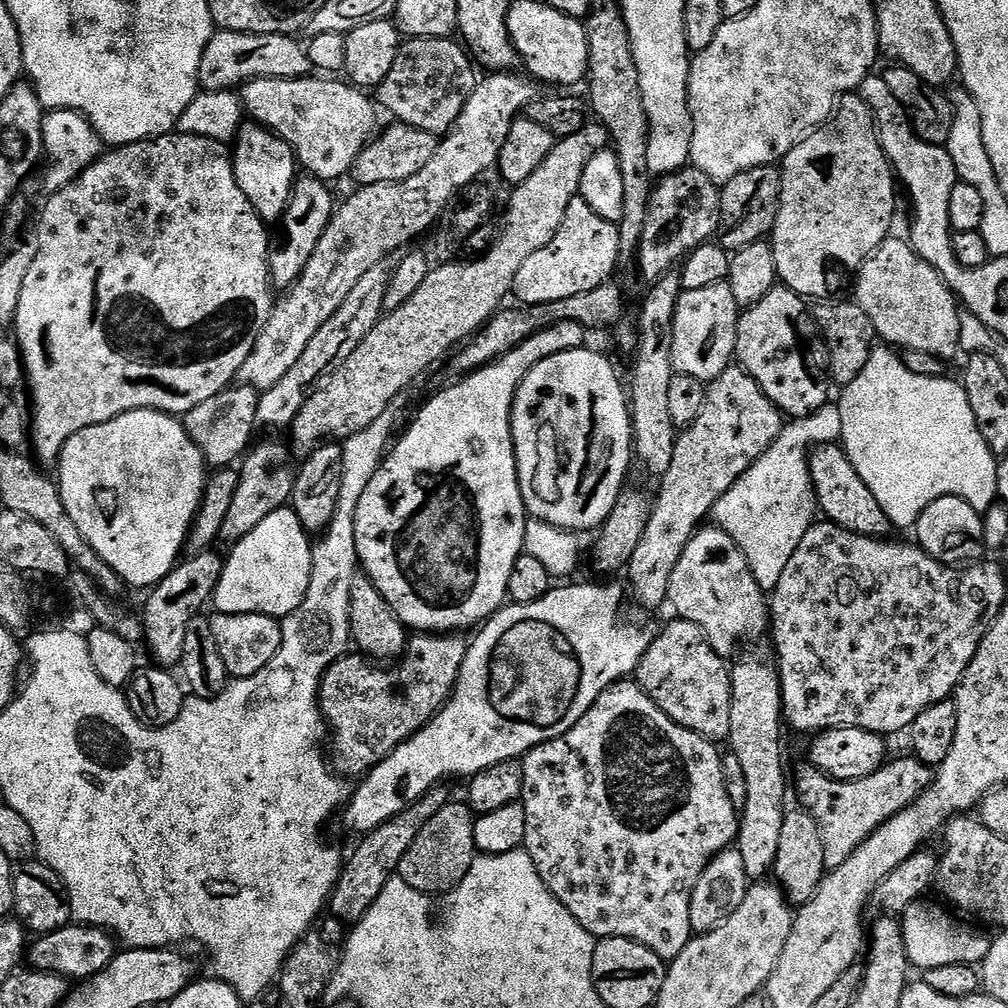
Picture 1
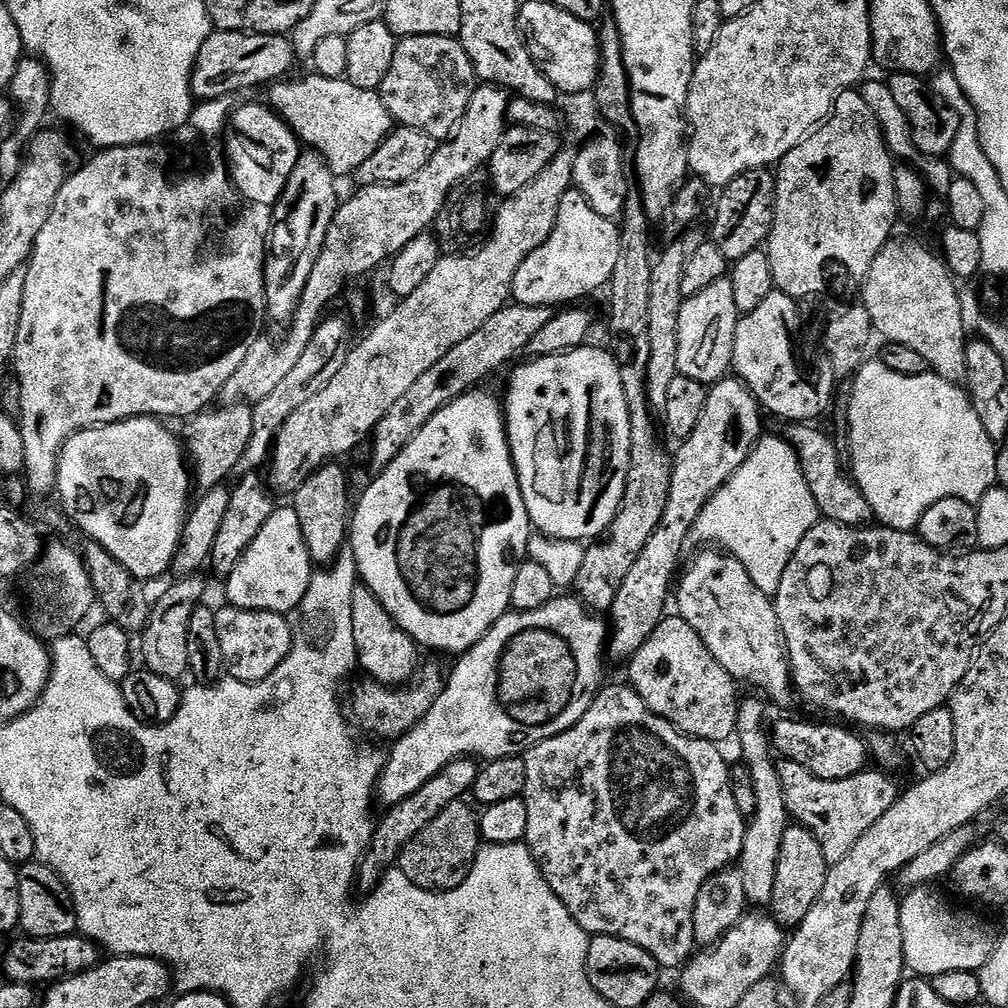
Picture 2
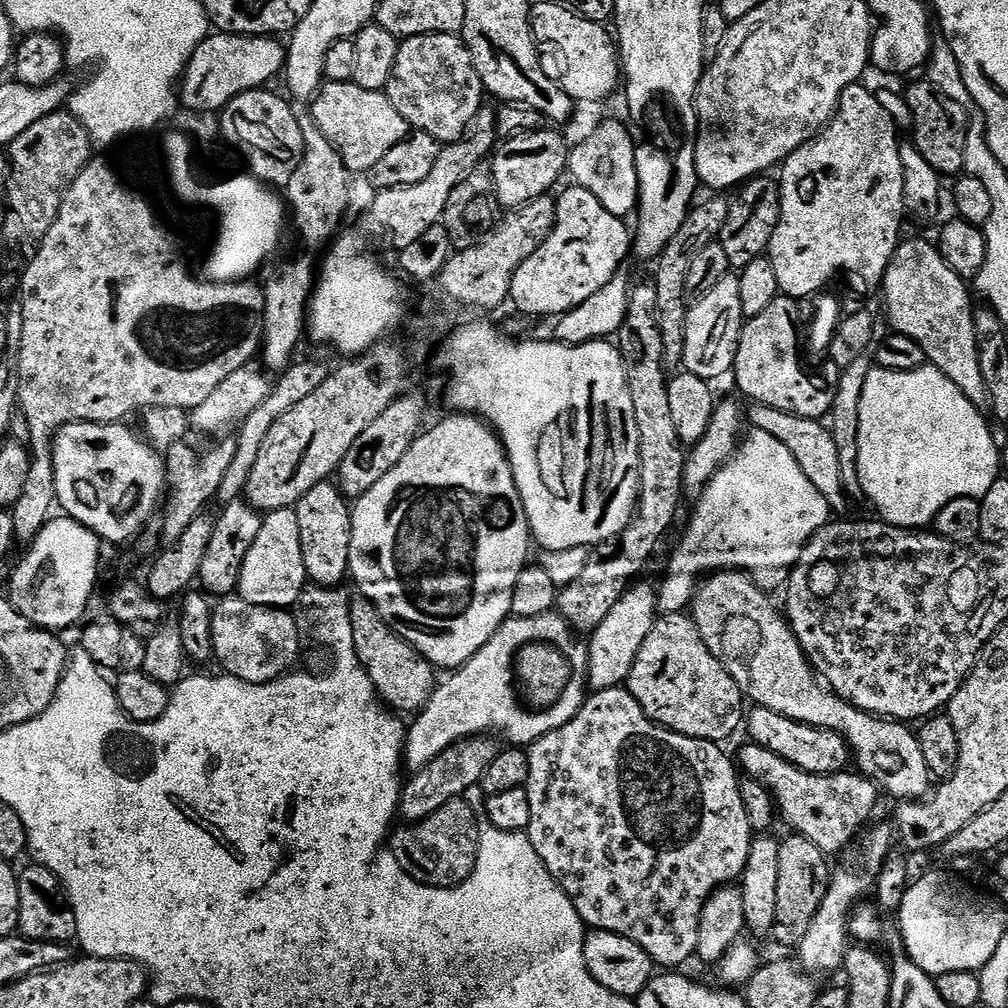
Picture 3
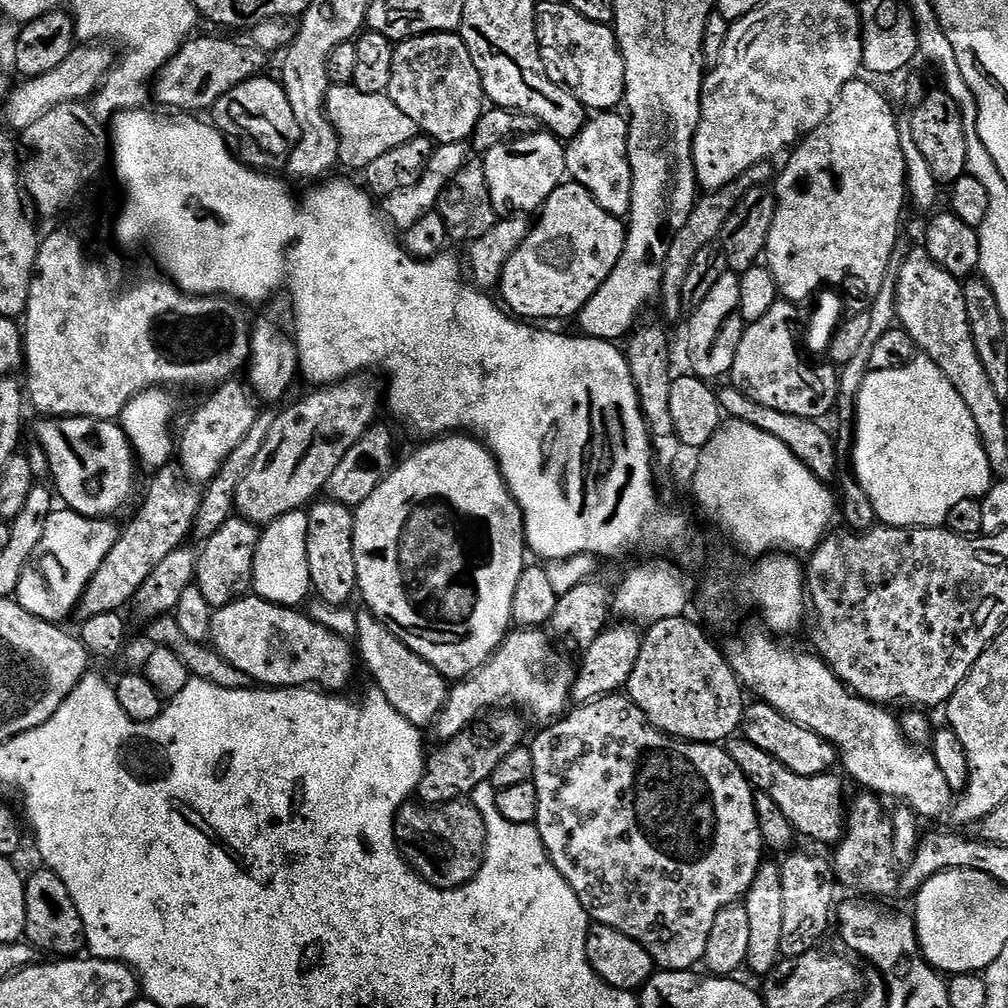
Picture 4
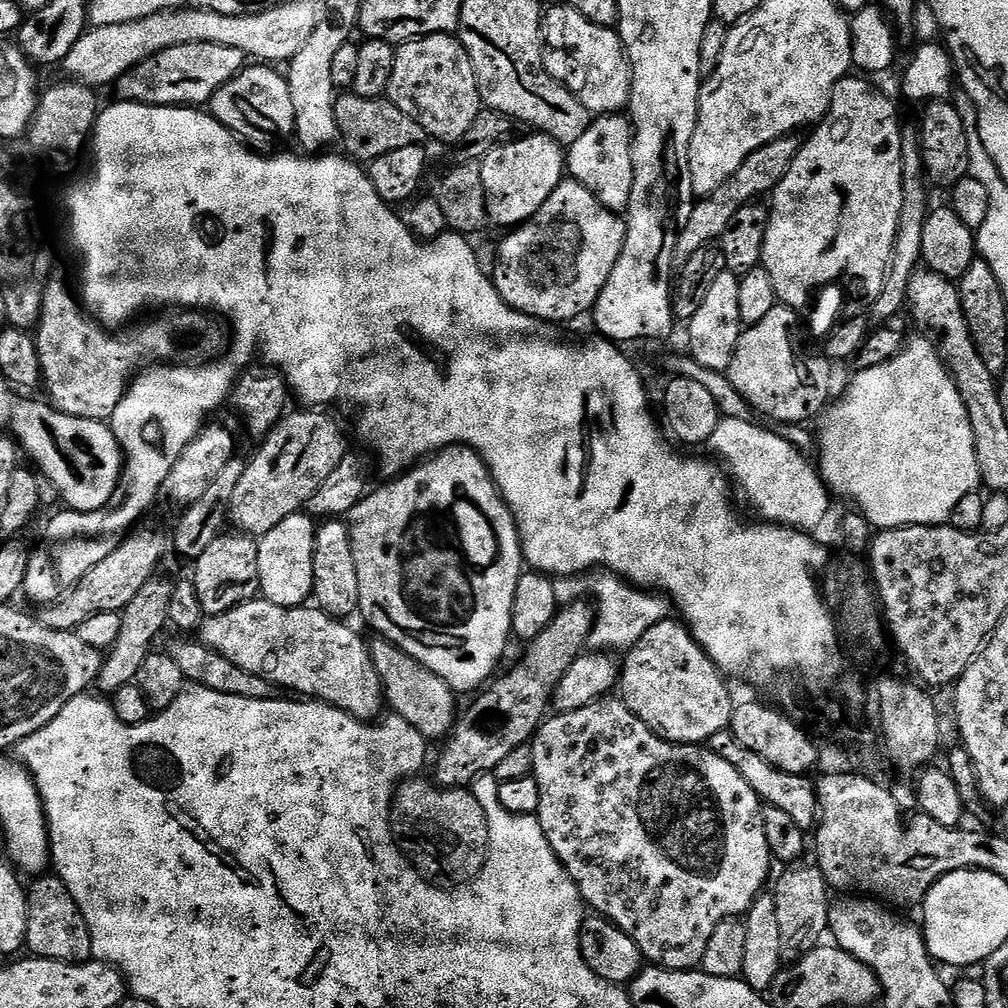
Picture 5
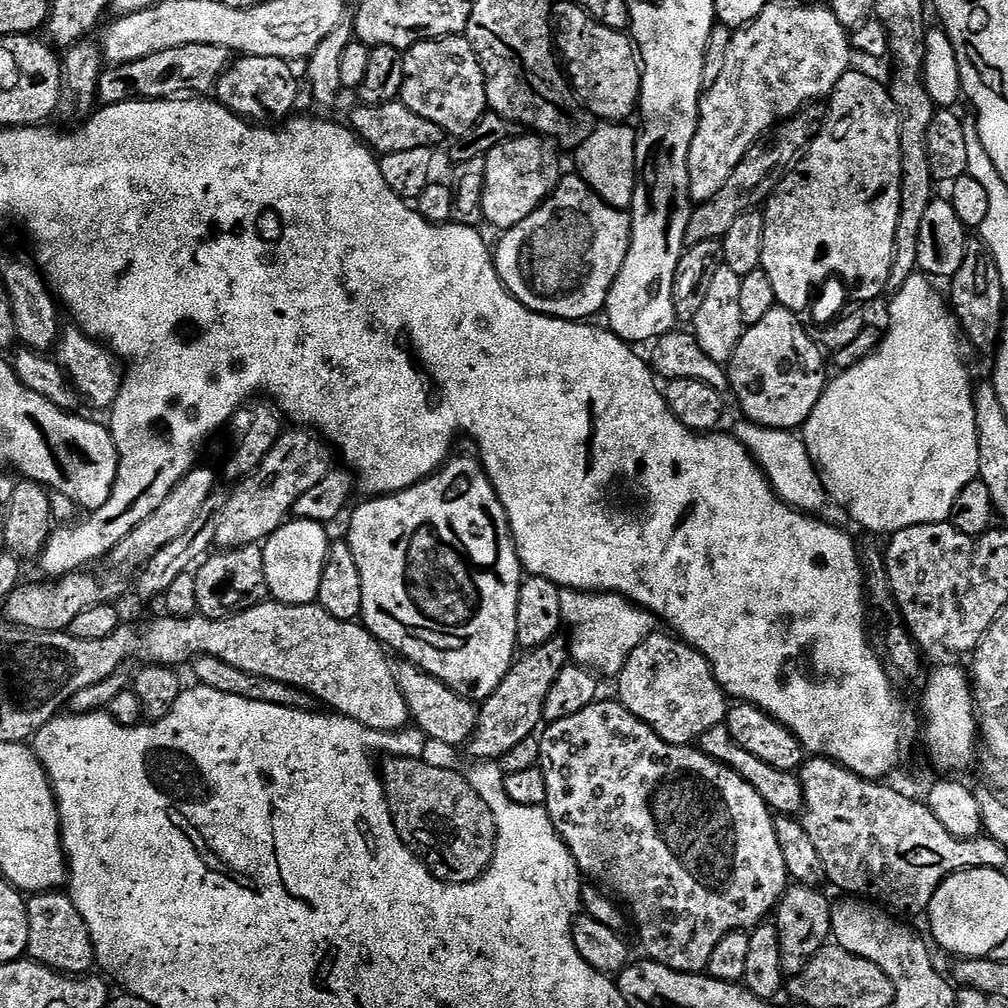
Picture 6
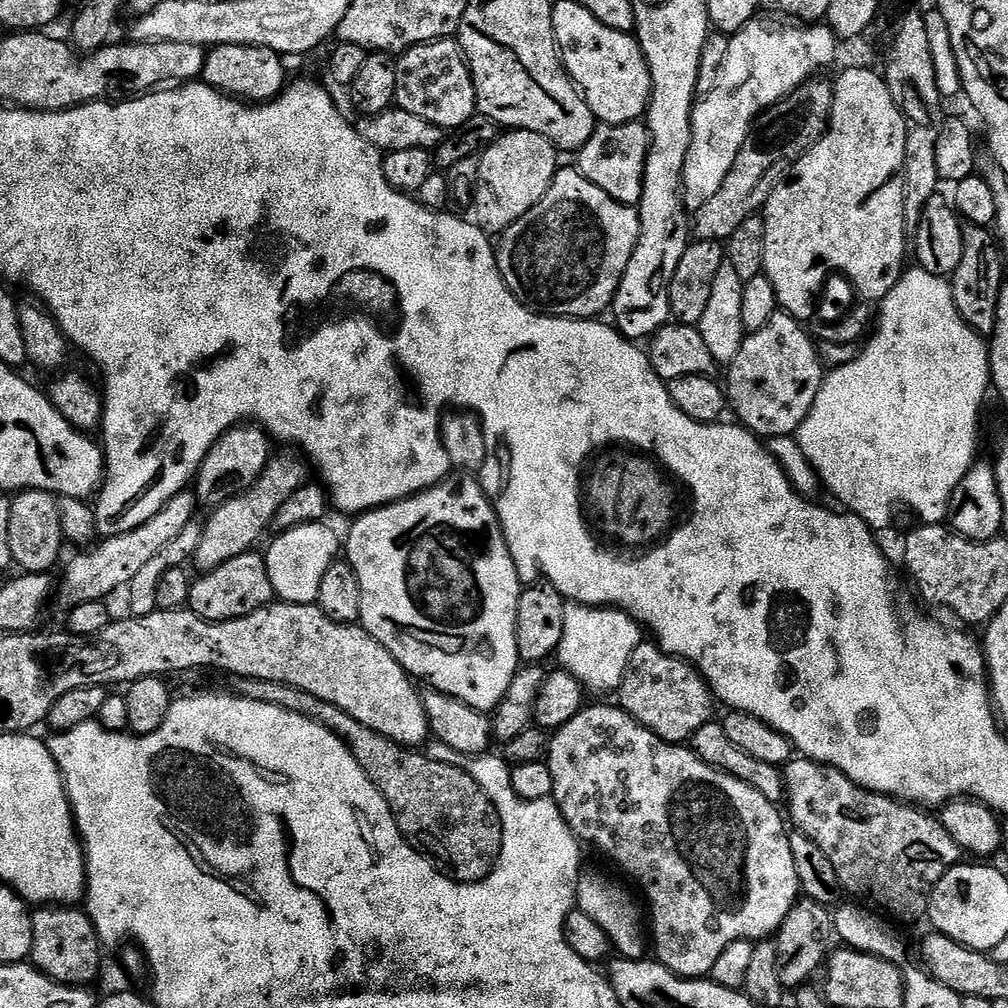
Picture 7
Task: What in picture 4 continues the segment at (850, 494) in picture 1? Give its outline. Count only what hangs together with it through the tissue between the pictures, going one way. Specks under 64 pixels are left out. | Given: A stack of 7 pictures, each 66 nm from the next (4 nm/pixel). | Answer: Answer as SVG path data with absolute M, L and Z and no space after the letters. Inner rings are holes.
M725 386L719 389L720 410L725 417L750 422L750 426L758 426L758 430L763 430L765 434L771 434L772 437L778 438L778 442L784 443L790 454L806 466L806 470L813 472L818 479L825 482L832 482L837 479L838 467L836 465L836 454L833 433L824 429L825 426L819 420L810 418L798 418L798 414L782 414L782 410L774 410L771 406L762 406L762 402L754 402L746 398L737 388Z

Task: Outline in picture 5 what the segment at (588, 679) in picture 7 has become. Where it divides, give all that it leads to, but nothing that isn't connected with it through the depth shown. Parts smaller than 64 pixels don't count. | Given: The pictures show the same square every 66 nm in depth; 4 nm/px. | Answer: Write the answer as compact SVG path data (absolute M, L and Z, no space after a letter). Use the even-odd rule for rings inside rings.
M589 570L583 574L562 576L553 579L552 585L554 598L558 598L561 606L573 604L575 600L594 602L596 621L588 643L596 650L632 648L642 638L642 634L650 630L650 626L658 626L658 622L667 620L670 616L670 604L663 595L637 588L635 584L629 584L623 576L617 576L607 570Z

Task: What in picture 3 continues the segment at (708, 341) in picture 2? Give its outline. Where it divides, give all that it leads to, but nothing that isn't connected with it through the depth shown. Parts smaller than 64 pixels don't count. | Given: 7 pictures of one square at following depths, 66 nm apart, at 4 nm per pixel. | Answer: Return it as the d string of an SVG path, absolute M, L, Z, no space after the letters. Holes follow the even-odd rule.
M729 274L722 278L722 282L718 282L718 286L714 286L714 290L710 290L710 294L695 301L688 309L683 367L709 382L716 382L719 376L724 376L727 372L729 375L736 363L736 343L740 341L740 329L745 323L740 277Z

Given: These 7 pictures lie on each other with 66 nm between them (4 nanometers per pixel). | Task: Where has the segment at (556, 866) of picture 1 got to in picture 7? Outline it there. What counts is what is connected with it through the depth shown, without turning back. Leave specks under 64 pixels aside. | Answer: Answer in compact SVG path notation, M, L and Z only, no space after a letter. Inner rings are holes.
M615 703L612 704L596 704L593 708L592 705L586 706L577 716L570 718L570 722L566 722L566 726L555 729L551 733L546 761L550 766L550 774L554 778L551 799L556 801L562 818L566 818L574 835L585 845L593 844L598 851L605 852L610 859L616 860L617 866L630 879L636 880L637 886L644 891L645 897L643 896L643 899L646 901L646 908L650 913L650 944L651 947L652 944L656 947L655 959L676 976L685 978L711 977L714 962L718 962L719 955L722 954L722 950L726 950L726 946L730 946L730 942L735 940L764 942L775 937L782 922L786 922L786 914L790 914L796 901L801 899L798 870L794 870L794 854L790 851L789 825L786 823L781 809L766 798L762 798L762 794L758 794L758 790L754 790L749 784L738 778L727 776L725 772L711 768L709 764L697 758L691 747L667 744L665 740L658 738L650 730L643 728L641 724L637 724L629 712L624 711Z

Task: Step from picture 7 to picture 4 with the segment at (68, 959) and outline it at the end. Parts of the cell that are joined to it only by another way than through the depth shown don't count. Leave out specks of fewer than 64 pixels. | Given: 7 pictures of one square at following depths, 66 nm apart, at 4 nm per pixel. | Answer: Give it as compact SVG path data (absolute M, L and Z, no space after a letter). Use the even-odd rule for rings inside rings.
M41 867L40 872L30 875L24 881L26 890L26 930L27 943L32 944L41 953L49 952L52 958L76 958L85 951L84 927L82 914L78 914L78 906L74 906L74 898L70 898L62 878L50 869Z

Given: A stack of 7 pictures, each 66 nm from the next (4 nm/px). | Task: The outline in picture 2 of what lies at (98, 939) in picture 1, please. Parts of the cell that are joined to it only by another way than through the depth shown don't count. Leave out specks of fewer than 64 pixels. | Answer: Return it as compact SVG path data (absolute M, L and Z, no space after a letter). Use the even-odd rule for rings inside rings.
M79 931L62 938L19 938L4 952L3 979L10 984L31 984L51 986L59 980L74 978L86 970L94 970L102 962L102 949Z

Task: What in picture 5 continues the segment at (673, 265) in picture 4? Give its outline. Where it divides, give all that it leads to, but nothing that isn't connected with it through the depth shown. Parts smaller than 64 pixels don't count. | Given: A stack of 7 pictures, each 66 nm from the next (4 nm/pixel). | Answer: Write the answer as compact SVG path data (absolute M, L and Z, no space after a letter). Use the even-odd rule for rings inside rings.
M795 135L785 136L783 140L775 140L765 148L759 148L757 152L750 154L750 158L746 158L746 162L742 162L742 166L738 166L738 170L729 180L718 186L718 190L693 203L690 222L686 222L686 226L682 226L678 234L675 259L677 265L683 266L690 254L698 254L698 250L715 245L720 236L726 234L726 226L730 226L734 214L738 214L742 206L759 201L776 191L800 152L801 141L796 139Z

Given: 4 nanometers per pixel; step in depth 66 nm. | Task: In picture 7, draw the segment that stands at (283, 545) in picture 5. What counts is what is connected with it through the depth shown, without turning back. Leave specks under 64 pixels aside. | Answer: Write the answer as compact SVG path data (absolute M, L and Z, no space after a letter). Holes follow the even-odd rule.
M328 522L303 524L279 533L277 540L269 546L264 561L270 574L272 591L286 604L316 604L322 577L332 564L337 563L342 552L342 540L336 537Z

